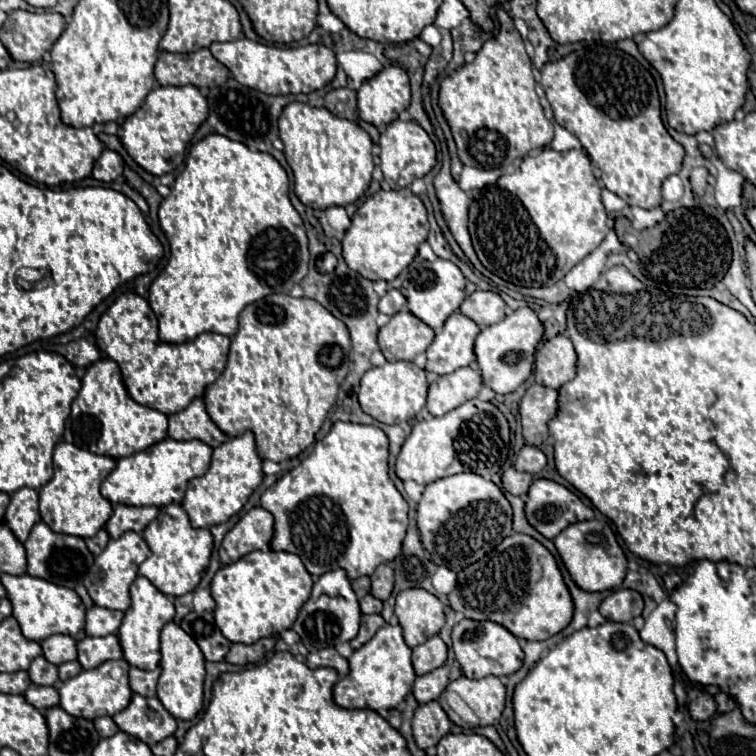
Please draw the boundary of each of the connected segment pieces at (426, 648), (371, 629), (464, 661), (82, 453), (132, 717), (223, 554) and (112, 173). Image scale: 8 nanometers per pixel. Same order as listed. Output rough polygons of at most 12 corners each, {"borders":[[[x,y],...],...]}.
{"borders":[[[439,636],[413,648],[413,668],[423,676],[443,666],[447,646]],[[379,614],[361,616],[359,634],[349,642],[361,648],[385,624]],[[461,620],[453,652],[471,680],[509,676],[519,640],[499,624]],[[59,442],[39,514],[91,538],[113,512],[99,492],[115,460]],[[133,694],[119,730],[149,746],[173,736],[177,720],[157,698]],[[249,510],[223,538],[221,564],[269,550],[273,516]],[[105,148],[93,178],[113,182],[123,172],[121,156]]]}

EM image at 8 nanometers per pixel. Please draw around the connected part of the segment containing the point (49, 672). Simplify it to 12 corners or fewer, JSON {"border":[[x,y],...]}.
{"border":[[37,656],[29,666],[29,678],[37,686],[57,682],[57,666]]}

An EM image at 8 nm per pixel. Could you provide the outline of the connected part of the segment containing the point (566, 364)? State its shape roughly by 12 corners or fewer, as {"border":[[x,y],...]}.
{"border":[[557,334],[537,346],[535,382],[561,388],[575,376],[571,340]]}

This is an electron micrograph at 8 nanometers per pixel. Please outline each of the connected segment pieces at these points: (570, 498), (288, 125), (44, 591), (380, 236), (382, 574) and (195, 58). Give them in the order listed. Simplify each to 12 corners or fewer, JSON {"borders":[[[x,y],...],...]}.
{"borders":[[[529,486],[525,518],[553,540],[593,510],[565,486]],[[291,102],[279,138],[297,198],[353,204],[373,142],[327,108]],[[1,574],[27,640],[75,636],[85,606],[71,588]],[[409,188],[379,190],[353,214],[343,260],[389,282],[427,238]],[[381,564],[371,576],[371,596],[387,600],[393,570]],[[207,48],[159,52],[161,86],[215,88],[229,70]]]}

